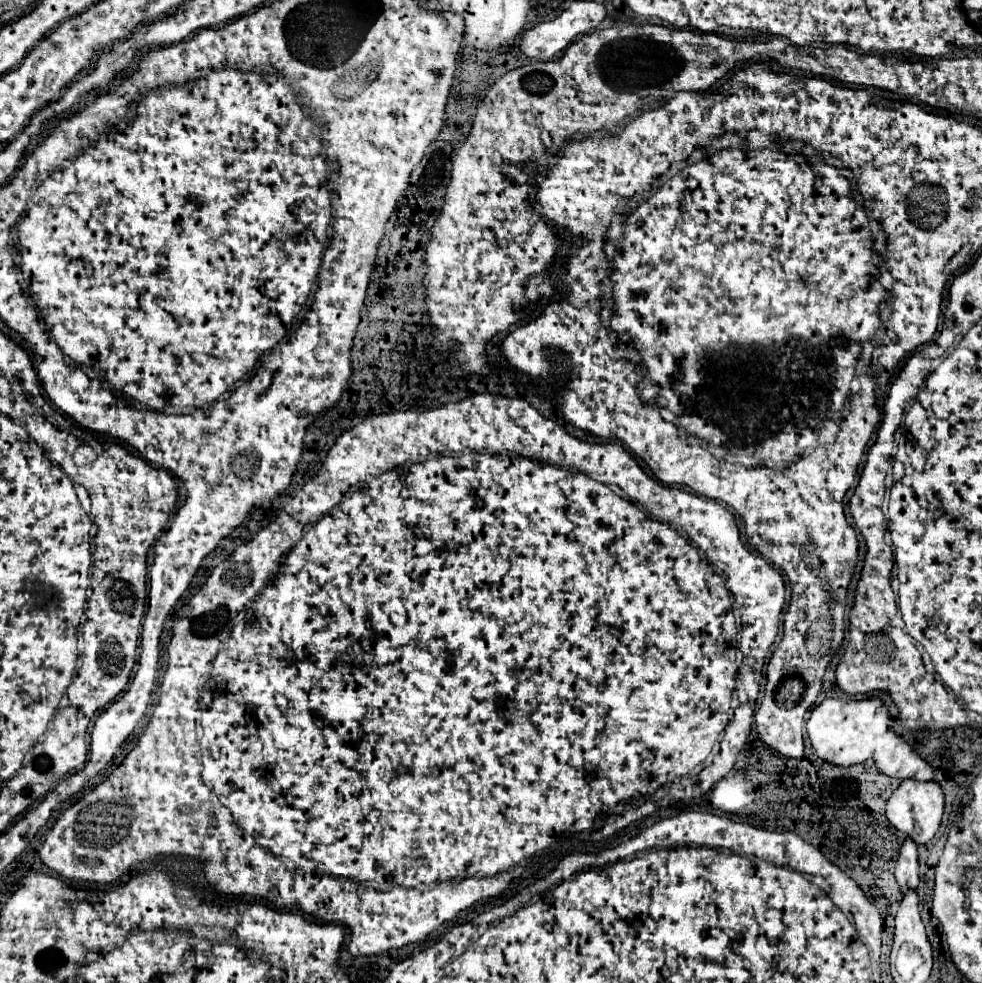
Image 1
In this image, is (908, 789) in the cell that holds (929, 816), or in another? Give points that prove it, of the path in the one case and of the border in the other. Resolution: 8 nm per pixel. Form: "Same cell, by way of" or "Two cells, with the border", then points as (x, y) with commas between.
Same cell, by way of (920, 802)

